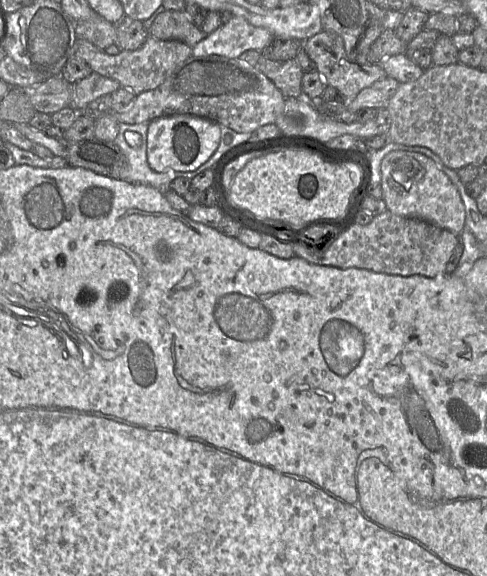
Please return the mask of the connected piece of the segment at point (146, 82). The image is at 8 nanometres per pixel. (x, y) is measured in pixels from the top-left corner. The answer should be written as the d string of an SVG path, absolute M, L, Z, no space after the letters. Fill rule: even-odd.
M149 36L138 49L109 55L91 42L77 38L73 54L85 60L93 72L118 81L121 87L130 89L137 95L161 85L179 64L192 56L192 47L182 41L161 40Z

